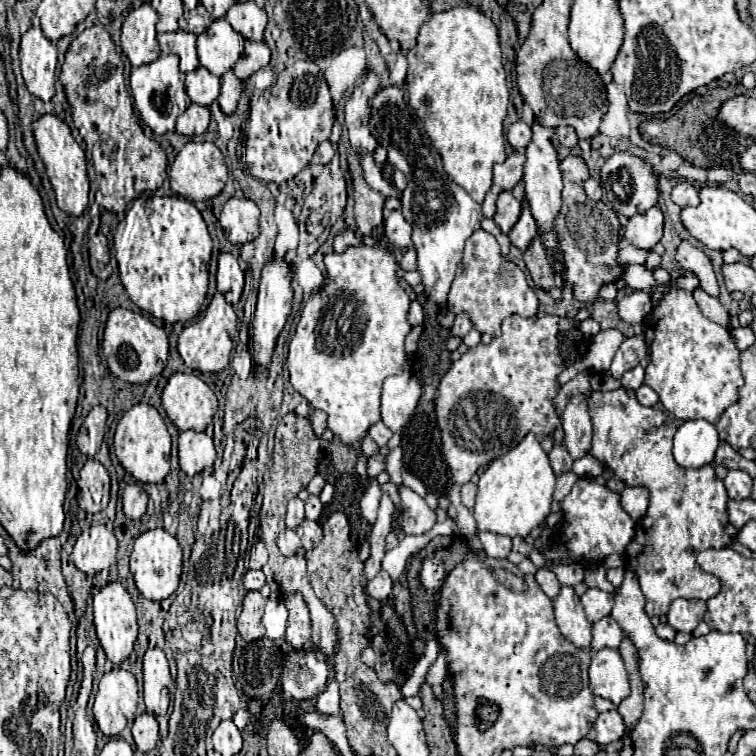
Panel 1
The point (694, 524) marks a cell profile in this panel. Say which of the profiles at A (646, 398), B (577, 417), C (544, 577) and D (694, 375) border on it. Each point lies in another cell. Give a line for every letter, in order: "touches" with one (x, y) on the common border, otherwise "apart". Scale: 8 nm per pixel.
A: touches (641, 403)
B: touches (591, 423)
C: apart
D: touches (666, 411)

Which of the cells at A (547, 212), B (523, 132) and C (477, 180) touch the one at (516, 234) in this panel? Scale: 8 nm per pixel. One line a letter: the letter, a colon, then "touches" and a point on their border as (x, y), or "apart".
A: touches (533, 217)
B: apart
C: apart

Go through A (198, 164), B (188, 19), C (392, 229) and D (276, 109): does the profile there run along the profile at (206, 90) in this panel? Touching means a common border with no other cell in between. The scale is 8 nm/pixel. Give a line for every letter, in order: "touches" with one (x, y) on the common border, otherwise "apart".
A: apart
B: apart
C: apart
D: apart

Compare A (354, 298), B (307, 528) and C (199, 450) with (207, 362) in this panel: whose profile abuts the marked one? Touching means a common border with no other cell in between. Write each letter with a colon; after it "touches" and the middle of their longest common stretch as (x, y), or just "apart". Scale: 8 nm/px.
A: apart
B: apart
C: apart

